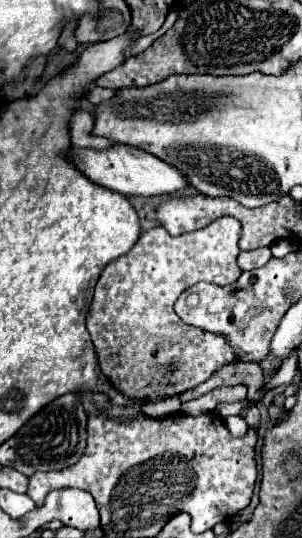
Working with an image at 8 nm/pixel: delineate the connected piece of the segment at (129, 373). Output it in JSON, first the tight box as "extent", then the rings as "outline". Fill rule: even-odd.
{"extent":[86,216,242,414],"outline":[[[230,216],[218,218],[202,230],[188,232],[182,236],[170,236],[166,228],[156,226],[144,232],[128,254],[112,260],[104,268],[96,284],[96,292],[86,324],[96,348],[106,348],[108,338],[114,340],[116,348],[114,354],[110,356],[112,366],[108,366],[106,378],[112,382],[118,394],[132,400],[132,404],[122,406],[122,410],[130,410],[132,414],[138,414],[144,402],[158,402],[158,400],[178,396],[212,378],[212,374],[218,372],[222,366],[236,362],[234,350],[230,348],[230,344],[226,344],[226,336],[214,336],[212,332],[202,332],[202,328],[194,328],[192,324],[186,324],[174,312],[174,302],[186,288],[198,284],[204,278],[214,278],[214,284],[220,286],[238,280],[242,272],[236,264],[236,258],[240,254],[238,248],[238,240],[242,234],[240,228],[242,226],[238,224],[238,220]]]}

